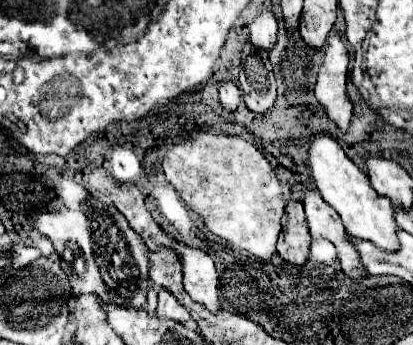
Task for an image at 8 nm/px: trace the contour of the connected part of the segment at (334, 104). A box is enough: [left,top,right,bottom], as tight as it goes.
[315,35,353,133]

